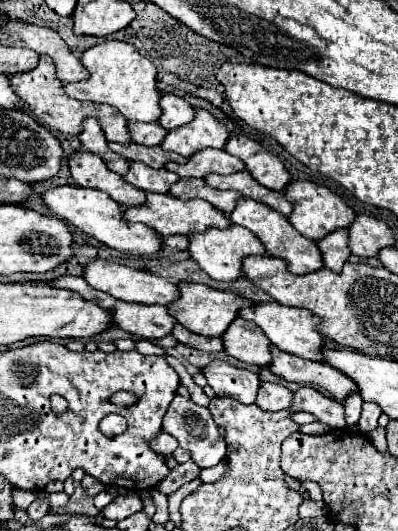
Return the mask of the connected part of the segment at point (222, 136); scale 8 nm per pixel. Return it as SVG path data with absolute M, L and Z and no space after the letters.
M194 109L196 117L178 129L168 131L168 135L162 141L162 149L180 153L182 157L190 157L200 149L214 147L222 149L226 139L228 139L228 129L218 123L210 111L206 109Z

